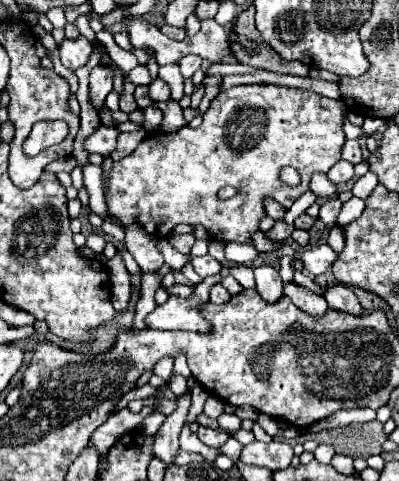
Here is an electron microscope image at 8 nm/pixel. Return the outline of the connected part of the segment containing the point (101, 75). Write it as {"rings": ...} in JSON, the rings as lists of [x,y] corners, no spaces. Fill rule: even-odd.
{"rings":[[[102,65],[94,67],[90,73],[90,103],[98,113],[106,107],[104,99],[112,91],[112,77],[114,77],[114,71]]]}

